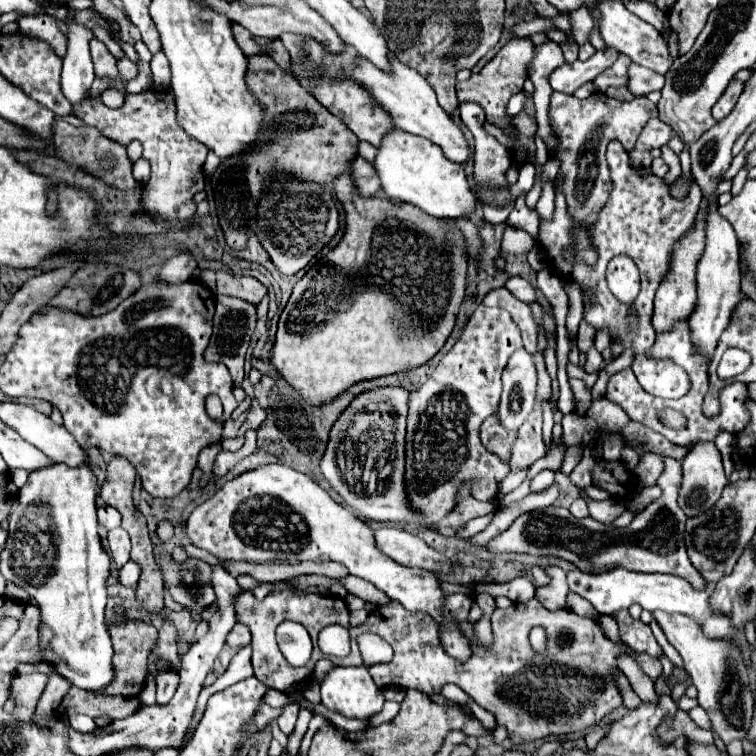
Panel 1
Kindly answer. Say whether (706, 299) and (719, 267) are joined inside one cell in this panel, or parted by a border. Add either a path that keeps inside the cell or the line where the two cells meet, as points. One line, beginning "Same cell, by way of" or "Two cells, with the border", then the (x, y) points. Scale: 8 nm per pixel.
Same cell, by way of (716, 283)

